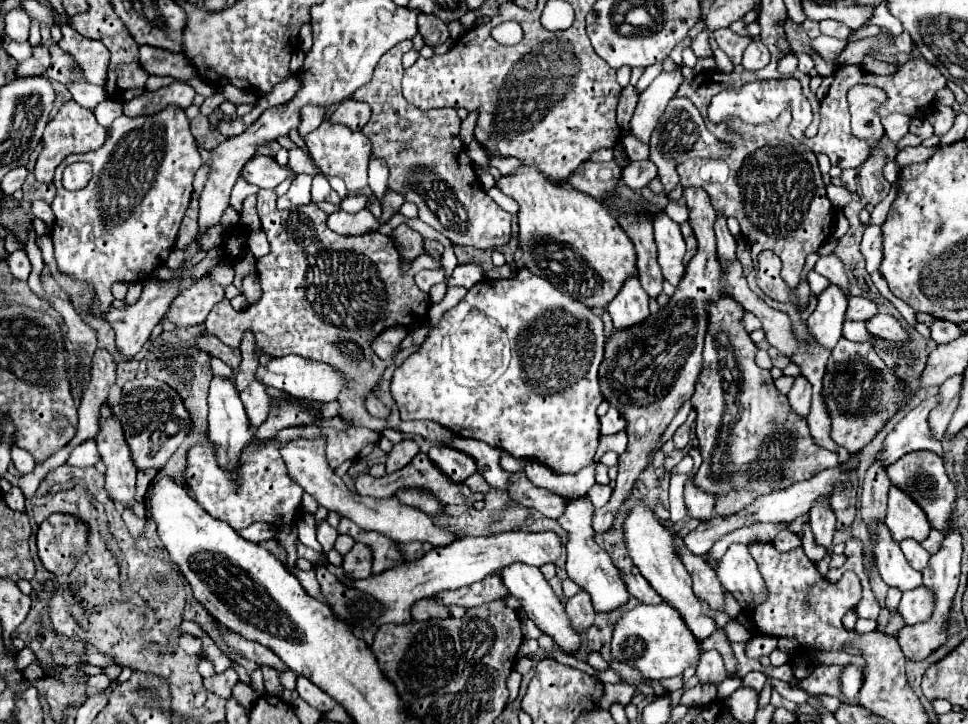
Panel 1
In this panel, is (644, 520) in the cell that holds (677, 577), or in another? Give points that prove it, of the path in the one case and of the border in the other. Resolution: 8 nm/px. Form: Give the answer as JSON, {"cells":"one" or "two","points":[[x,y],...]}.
{"cells":"one","points":[[652,558]]}

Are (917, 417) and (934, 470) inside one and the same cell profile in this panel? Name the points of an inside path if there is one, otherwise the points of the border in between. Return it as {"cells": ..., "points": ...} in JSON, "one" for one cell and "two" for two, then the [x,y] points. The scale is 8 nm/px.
{"cells":"two","points":[[886,467],[890,467],[906,454],[919,451],[933,452],[943,459]]}

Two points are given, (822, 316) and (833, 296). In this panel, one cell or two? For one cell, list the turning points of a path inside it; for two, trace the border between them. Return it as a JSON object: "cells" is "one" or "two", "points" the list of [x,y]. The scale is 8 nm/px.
{"cells":"one","points":[[832,316],[838,300]]}

